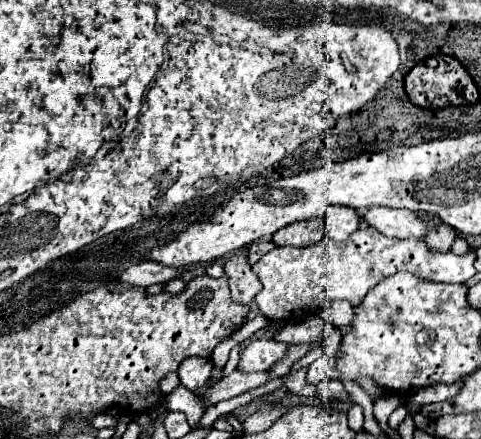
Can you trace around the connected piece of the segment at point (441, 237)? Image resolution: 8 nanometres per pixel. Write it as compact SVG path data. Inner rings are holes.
M440 224L434 230L426 232L426 244L430 246L430 250L438 250L438 252L448 252L456 240L456 232L454 228L450 228L448 224Z

